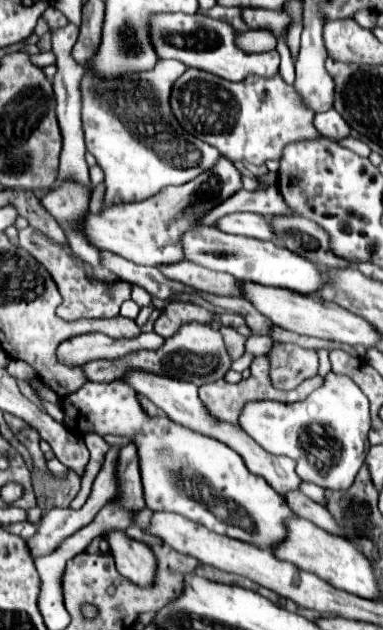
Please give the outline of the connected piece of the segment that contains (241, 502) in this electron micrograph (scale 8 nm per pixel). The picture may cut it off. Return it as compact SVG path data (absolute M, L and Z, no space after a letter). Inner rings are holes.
M123 381L113 383L85 383L75 393L63 397L63 411L65 411L65 425L73 425L77 433L85 435L87 431L95 431L99 435L127 435L131 441L137 443L139 455L141 455L141 479L145 489L145 503L153 511L173 511L179 513L199 525L205 525L209 531L227 535L245 543L253 543L261 549L275 549L285 541L287 529L285 521L293 519L295 513L289 509L287 501L275 493L263 477L257 477L247 471L243 459L225 443L205 437L201 433L193 433L177 423L173 423L169 417L147 417L135 397L135 391L125 385ZM67 409L79 411L79 421L67 421Z

